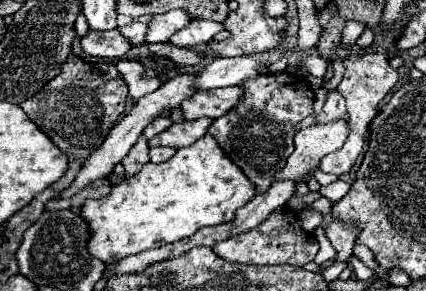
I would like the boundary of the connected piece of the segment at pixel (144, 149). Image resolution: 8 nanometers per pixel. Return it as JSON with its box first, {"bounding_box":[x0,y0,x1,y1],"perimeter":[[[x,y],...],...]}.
{"bounding_box":[122,137,150,177],"perimeter":[[[140,137],[140,139],[136,141],[136,145],[130,149],[130,153],[122,159],[122,165],[124,165],[128,177],[136,175],[136,173],[150,161],[150,157],[148,157],[148,149],[150,149],[150,147],[148,147],[146,139]]]}

